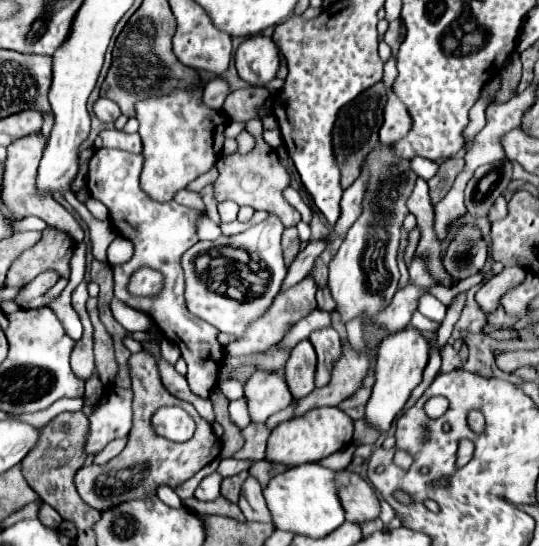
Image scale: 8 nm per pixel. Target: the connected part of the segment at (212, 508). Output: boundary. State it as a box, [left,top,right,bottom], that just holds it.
[185,498,245,520]

